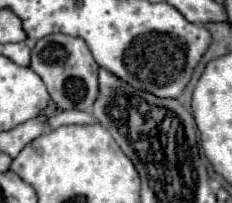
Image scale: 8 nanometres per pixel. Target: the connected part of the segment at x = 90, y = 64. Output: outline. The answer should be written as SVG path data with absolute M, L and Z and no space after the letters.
M53 33L45 35L31 49L31 69L43 79L51 99L61 109L87 109L97 95L97 63L83 39Z

